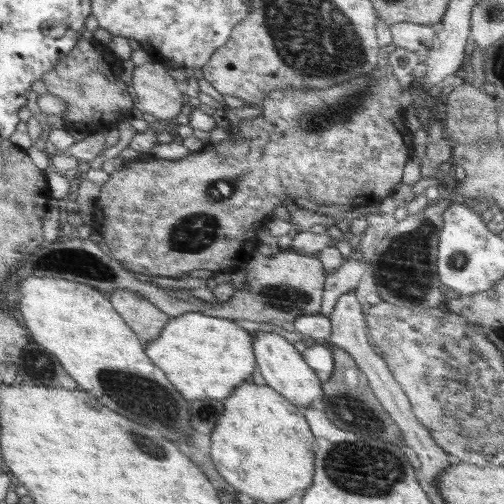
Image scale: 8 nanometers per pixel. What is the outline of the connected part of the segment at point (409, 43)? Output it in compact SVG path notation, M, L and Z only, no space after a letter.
M398 22L390 30L392 43L397 47L420 52L420 50L430 50L436 44L437 34L432 30L431 25Z

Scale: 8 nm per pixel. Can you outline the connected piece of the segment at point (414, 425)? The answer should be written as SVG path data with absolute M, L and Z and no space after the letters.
M354 291L343 294L335 304L332 314L328 316L331 320L332 334L326 341L329 345L336 345L342 348L342 350L349 351L354 358L354 363L357 363L358 368L361 368L362 373L369 380L370 389L376 396L381 406L390 414L394 423L397 424L404 437L404 442L418 455L420 460L420 471L424 478L430 481L432 486L437 486L437 479L441 472L444 472L449 468L450 460L449 454L446 453L432 438L430 432L423 426L412 413L412 406L407 398L406 394L402 391L400 384L393 378L392 374L388 372L386 368L386 362L384 358L380 358L370 342L368 342L368 327L364 322L364 316L362 316L362 308L360 308L360 302L356 298Z

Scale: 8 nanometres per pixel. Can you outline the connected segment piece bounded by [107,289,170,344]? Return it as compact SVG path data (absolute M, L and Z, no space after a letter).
M116 289L107 295L114 310L123 318L145 344L156 340L170 322L170 316L149 300L128 289Z

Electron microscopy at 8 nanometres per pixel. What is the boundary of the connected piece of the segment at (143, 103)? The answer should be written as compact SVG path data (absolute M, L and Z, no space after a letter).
M156 61L135 66L133 87L138 96L138 114L148 112L158 120L174 120L184 100L176 82L168 76L166 67Z

